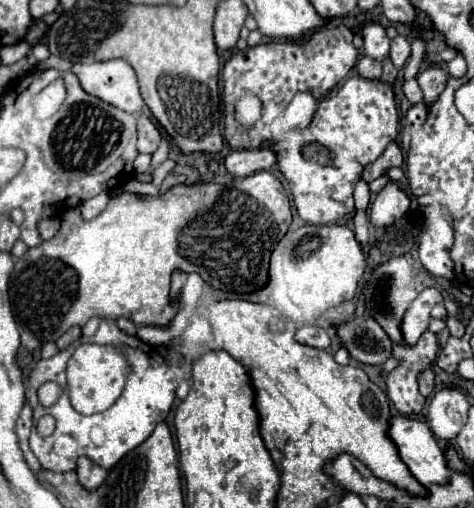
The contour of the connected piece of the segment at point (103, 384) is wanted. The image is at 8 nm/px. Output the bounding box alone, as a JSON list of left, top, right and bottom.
[67,345,129,415]

